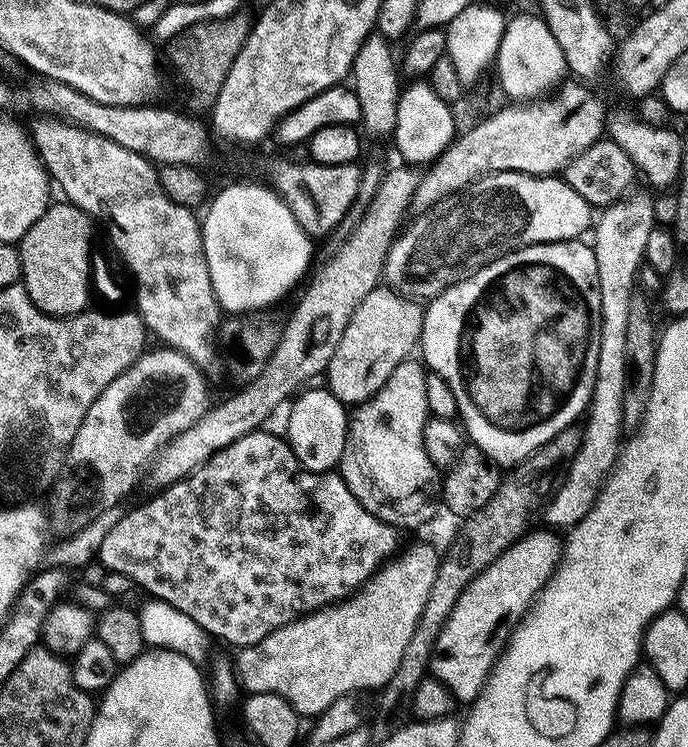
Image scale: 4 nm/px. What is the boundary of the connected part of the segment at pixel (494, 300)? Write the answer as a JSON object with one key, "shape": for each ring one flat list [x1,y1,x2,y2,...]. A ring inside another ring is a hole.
{"shape":[[573,238,564,244,534,244,515,249,493,259,489,268,480,268,473,276,465,275,434,301,435,307,440,308,476,308,473,312,448,312,444,316,448,324,473,324,476,328,469,332,464,328,429,331,426,344,427,340,432,348,439,344,456,344,452,348,452,360,456,364,442,365,438,368,439,375,463,401,460,416,476,420,466,428,471,443,481,448,497,466,519,466,528,461,556,435,575,425,579,416,583,417,592,407,602,346,602,294,593,249,587,243,580,243,584,242],[492,420,509,420,516,424,516,432,507,432]]}

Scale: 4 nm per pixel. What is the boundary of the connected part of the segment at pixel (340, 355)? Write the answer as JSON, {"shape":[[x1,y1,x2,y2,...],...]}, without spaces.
{"shape":[[379,286,362,302,348,325,345,337,334,354,326,373,326,387,345,406,367,405,381,395,388,381,396,376,398,366,409,363,416,343,425,335,425,305,409,296,401,296,387,286]]}

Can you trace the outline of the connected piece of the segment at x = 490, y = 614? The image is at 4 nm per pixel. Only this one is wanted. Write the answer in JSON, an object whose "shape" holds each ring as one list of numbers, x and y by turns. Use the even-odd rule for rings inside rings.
{"shape":[[529,531,512,548,506,549,488,569,482,570,458,598,449,620,445,622,441,636,436,642,436,650,432,653,430,672,435,679,441,680,452,691,452,695,461,705,475,704,476,699,484,693,484,687,496,668,496,661,500,659,508,641,511,640,516,625,528,615,548,581,564,561,565,541,561,537,559,540,556,537,559,535,555,531,547,531]]}

